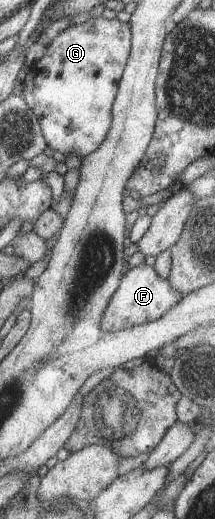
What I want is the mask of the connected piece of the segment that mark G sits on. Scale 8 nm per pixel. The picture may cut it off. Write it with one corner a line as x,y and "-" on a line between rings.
102,17
93,18
84,22
83,24
68,26
63,32
60,32
52,43
47,47
46,54
40,58
37,62
31,64
29,72
25,75
23,79
24,91
22,94
23,100
32,110
32,113
36,116
39,121
46,145
53,149
54,151
59,151
64,155
75,155
79,158
86,157
88,154
94,153
107,139
107,135
111,131
112,120
114,116
111,114
111,110
114,108
115,99
118,97
119,93
119,83
123,79
124,70
127,67
127,63
130,61
131,57
131,28
128,23
120,22
118,19
108,20

